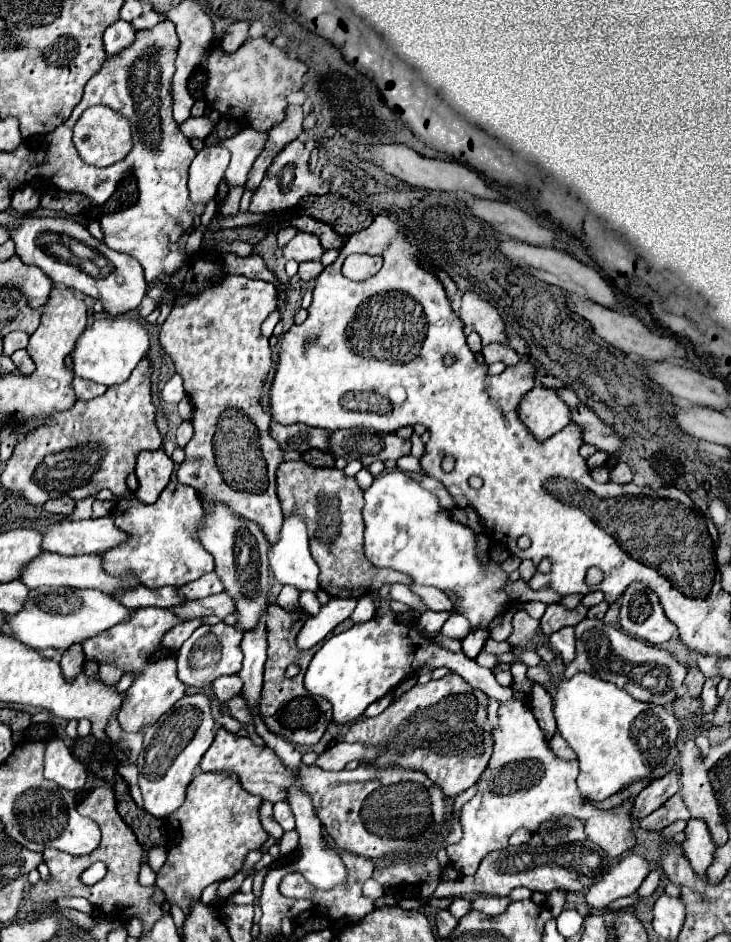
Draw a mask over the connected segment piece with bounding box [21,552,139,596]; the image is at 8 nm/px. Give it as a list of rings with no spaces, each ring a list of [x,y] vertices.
[[[43,552],[43,556],[35,558],[31,564],[25,566],[21,572],[21,582],[29,588],[39,586],[67,586],[67,588],[95,588],[109,596],[115,596],[117,592],[127,592],[139,586],[137,576],[125,574],[125,576],[109,576],[101,564],[99,556],[61,556],[53,552]]]

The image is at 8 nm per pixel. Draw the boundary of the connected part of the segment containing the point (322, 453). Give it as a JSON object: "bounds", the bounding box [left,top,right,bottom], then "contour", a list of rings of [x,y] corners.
{"bounds":[303,450,335,468],"contour":[[[309,450],[303,454],[303,460],[311,466],[319,466],[319,468],[329,468],[335,466],[335,456],[329,450]]]}

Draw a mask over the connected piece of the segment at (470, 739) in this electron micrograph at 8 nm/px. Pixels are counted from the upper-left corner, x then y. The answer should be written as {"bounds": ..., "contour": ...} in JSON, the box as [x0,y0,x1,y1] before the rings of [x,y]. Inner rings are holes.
{"bounds":[345,674,493,796],"contour":[[[447,674],[423,686],[413,686],[409,692],[405,692],[395,704],[391,704],[379,716],[355,722],[345,734],[345,742],[381,744],[383,750],[381,750],[381,756],[375,760],[377,766],[393,762],[393,764],[401,764],[403,768],[421,770],[437,786],[441,786],[445,796],[455,796],[455,794],[465,792],[471,786],[471,782],[477,782],[481,772],[487,768],[491,760],[493,738],[487,726],[487,704],[489,704],[489,698],[483,692],[473,690],[461,676]]]}

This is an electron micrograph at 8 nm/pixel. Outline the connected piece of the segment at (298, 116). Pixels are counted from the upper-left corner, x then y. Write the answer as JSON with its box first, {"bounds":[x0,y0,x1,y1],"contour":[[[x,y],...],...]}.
{"bounds":[245,106,305,190],"contour":[[[289,106],[287,118],[281,124],[273,126],[273,130],[269,130],[269,140],[267,140],[263,152],[259,154],[259,158],[255,160],[245,188],[257,190],[257,186],[261,184],[265,172],[273,164],[275,156],[285,148],[285,144],[293,142],[303,132],[303,118],[305,118],[305,114],[303,114],[301,106]]]}

